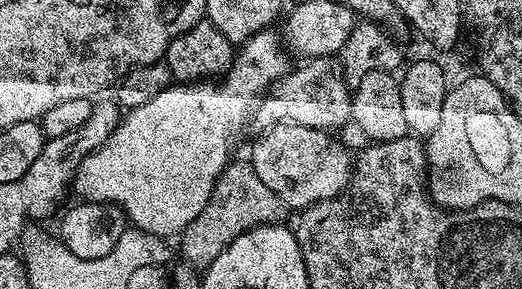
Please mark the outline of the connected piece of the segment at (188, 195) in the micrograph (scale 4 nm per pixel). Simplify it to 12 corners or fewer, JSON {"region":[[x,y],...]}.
{"region":[[274,30],[218,87],[166,87],[73,176],[80,200],[178,236],[288,74]]}

